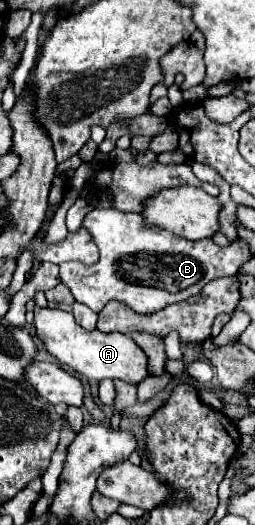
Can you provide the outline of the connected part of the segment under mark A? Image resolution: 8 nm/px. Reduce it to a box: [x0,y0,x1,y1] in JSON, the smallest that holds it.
[35,307,147,385]

